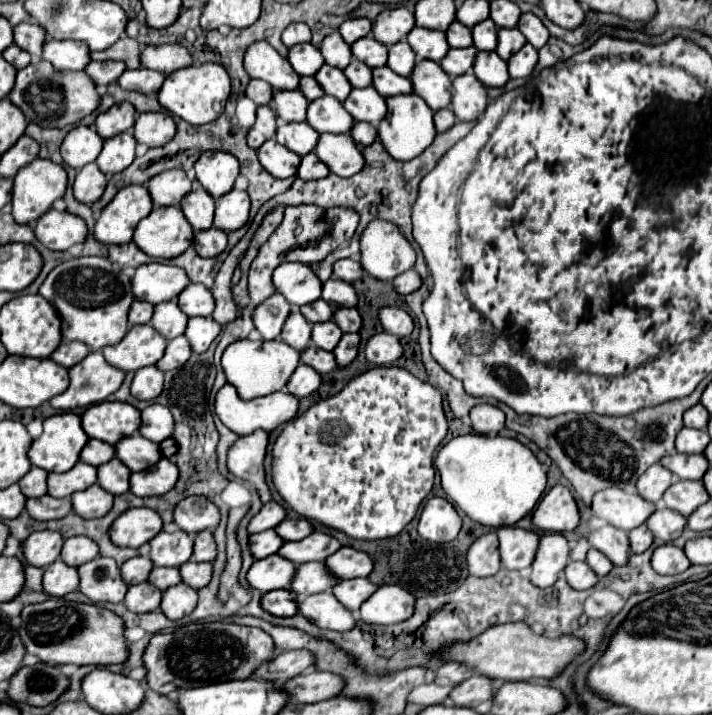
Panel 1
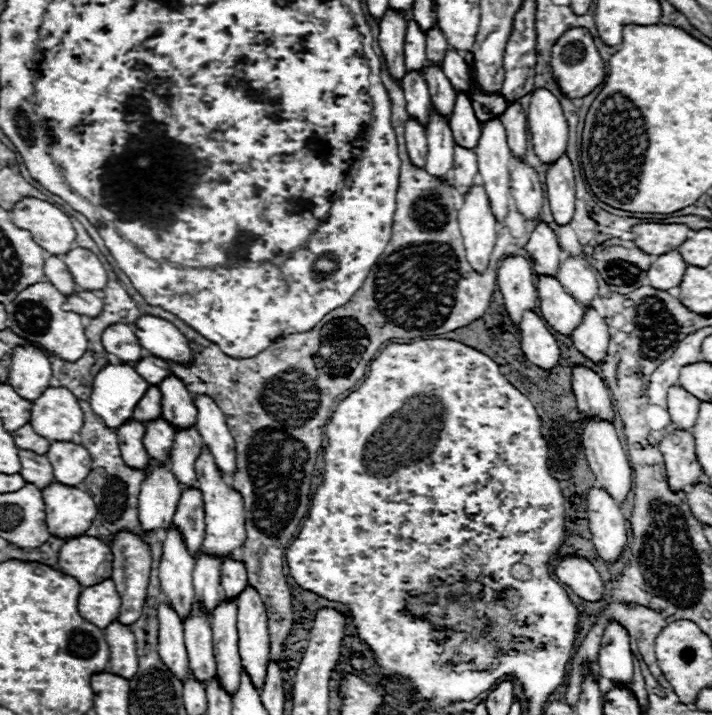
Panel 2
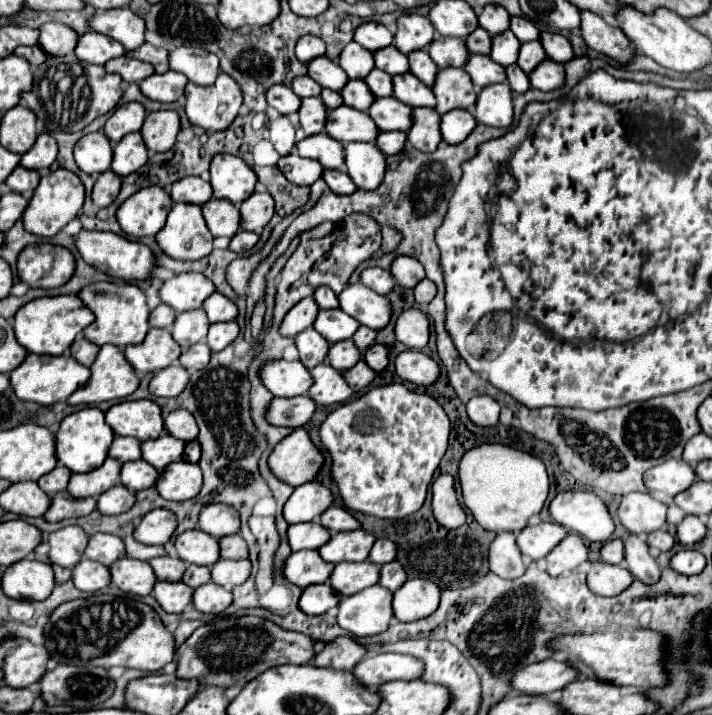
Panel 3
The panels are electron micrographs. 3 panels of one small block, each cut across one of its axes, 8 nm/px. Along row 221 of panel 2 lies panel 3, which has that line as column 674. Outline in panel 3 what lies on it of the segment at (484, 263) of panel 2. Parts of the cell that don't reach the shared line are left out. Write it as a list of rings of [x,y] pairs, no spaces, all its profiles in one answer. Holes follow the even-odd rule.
[[[682,458],[666,460],[664,464],[650,468],[644,476],[644,484],[652,494],[658,492],[668,498],[686,490],[694,480],[696,480],[694,468],[690,468]]]

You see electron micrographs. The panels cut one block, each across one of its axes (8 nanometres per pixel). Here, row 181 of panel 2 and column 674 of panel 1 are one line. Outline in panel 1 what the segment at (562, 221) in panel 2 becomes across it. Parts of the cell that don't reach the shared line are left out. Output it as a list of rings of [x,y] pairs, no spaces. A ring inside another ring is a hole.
[[[662,544],[652,554],[652,568],[658,574],[680,574],[690,566],[684,552],[672,544]]]

